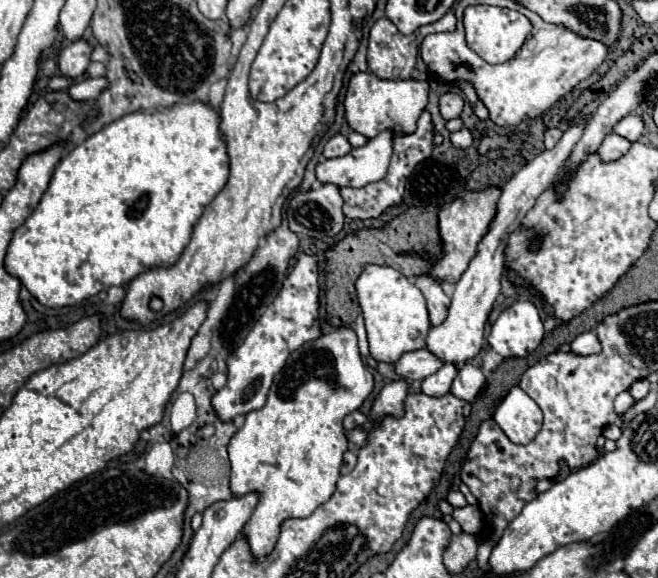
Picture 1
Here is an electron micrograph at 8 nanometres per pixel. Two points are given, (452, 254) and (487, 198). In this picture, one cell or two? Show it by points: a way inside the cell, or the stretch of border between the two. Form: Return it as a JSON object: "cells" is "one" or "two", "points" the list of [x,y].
{"cells":"one","points":[[464,258]]}

